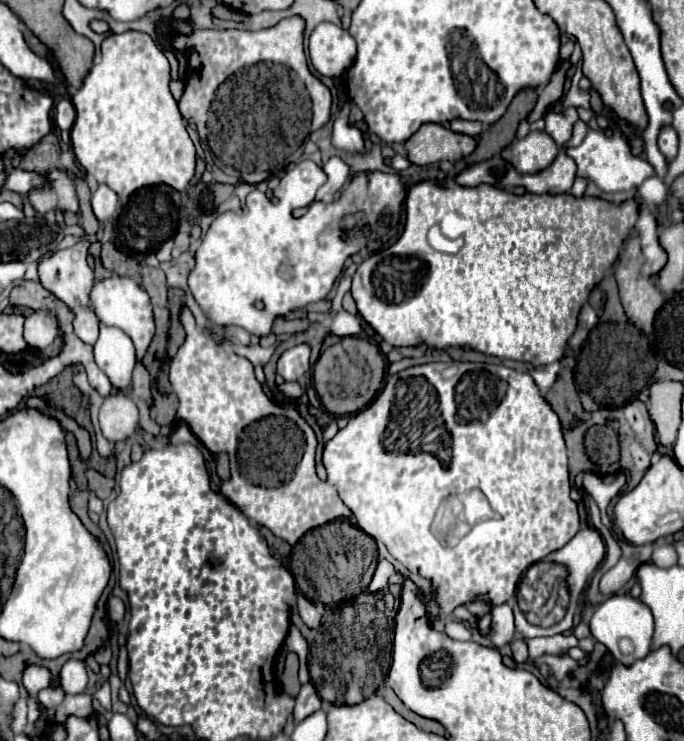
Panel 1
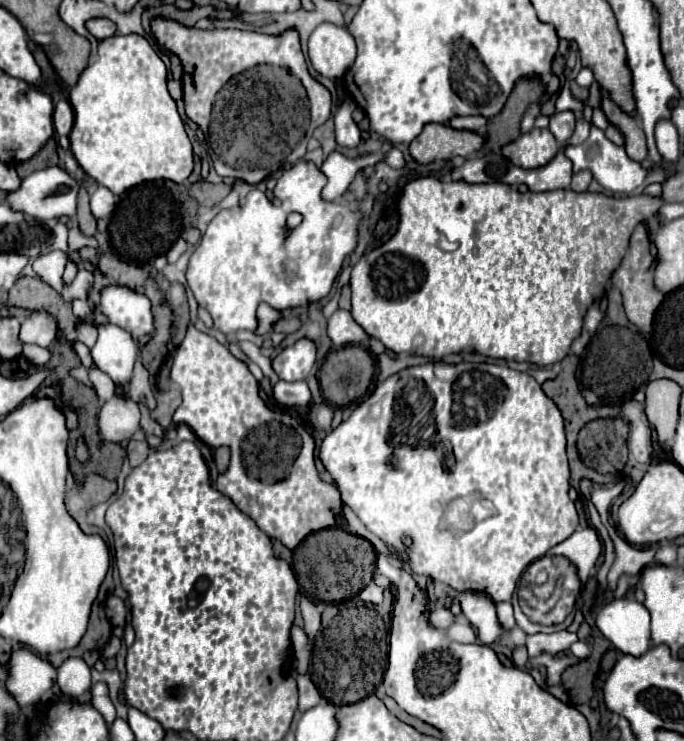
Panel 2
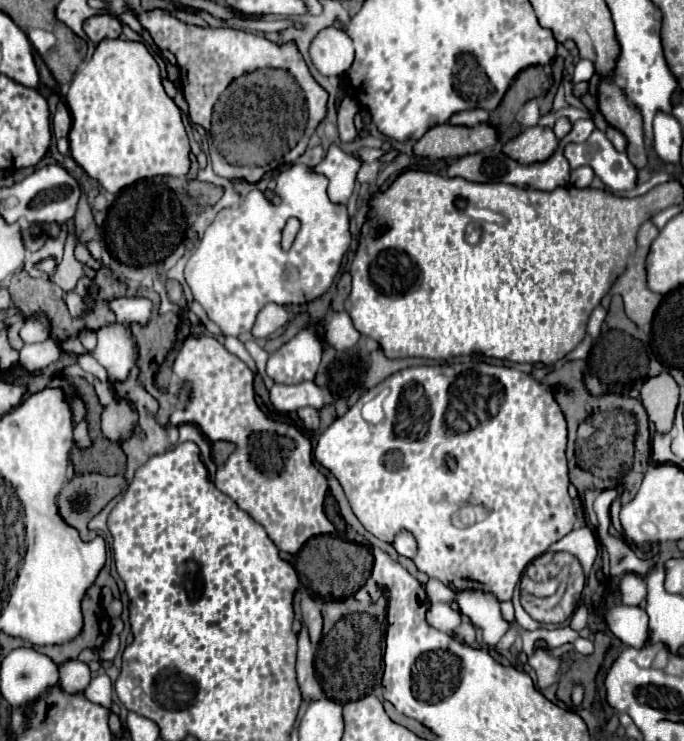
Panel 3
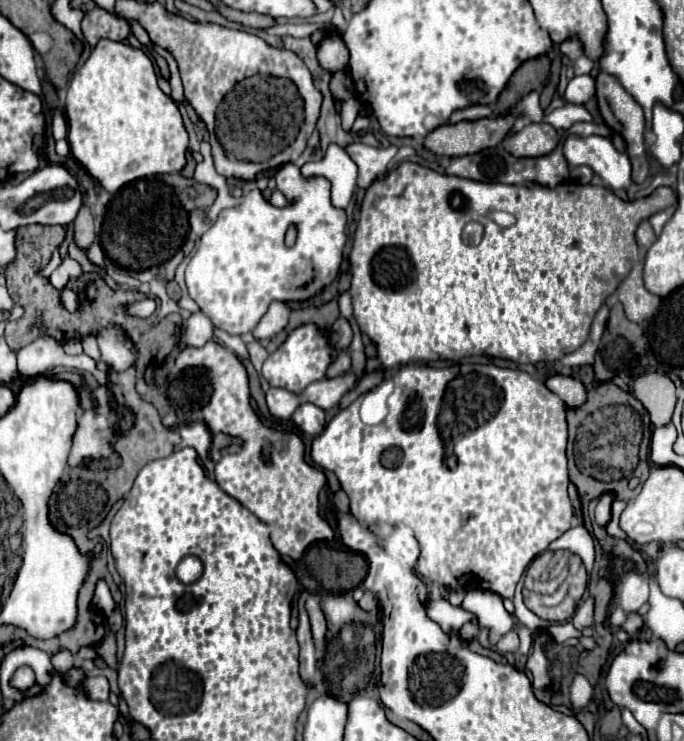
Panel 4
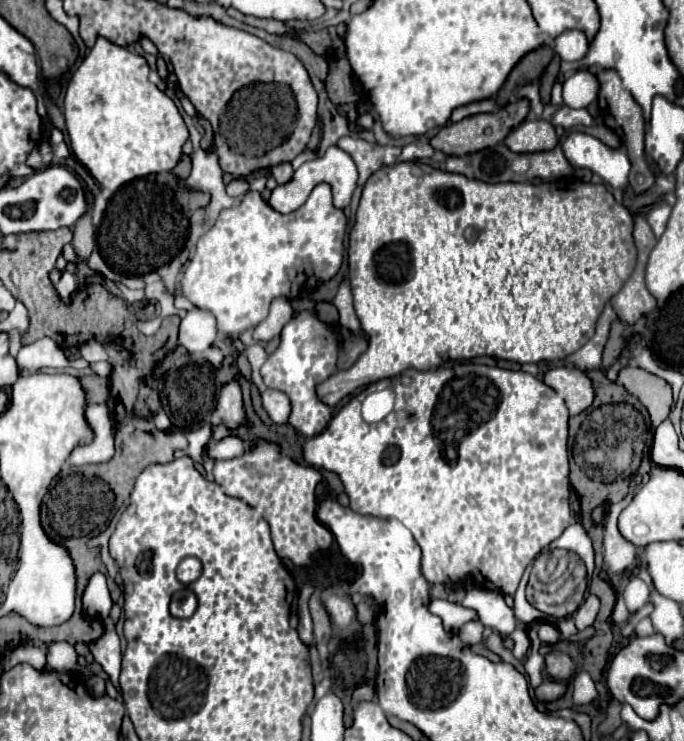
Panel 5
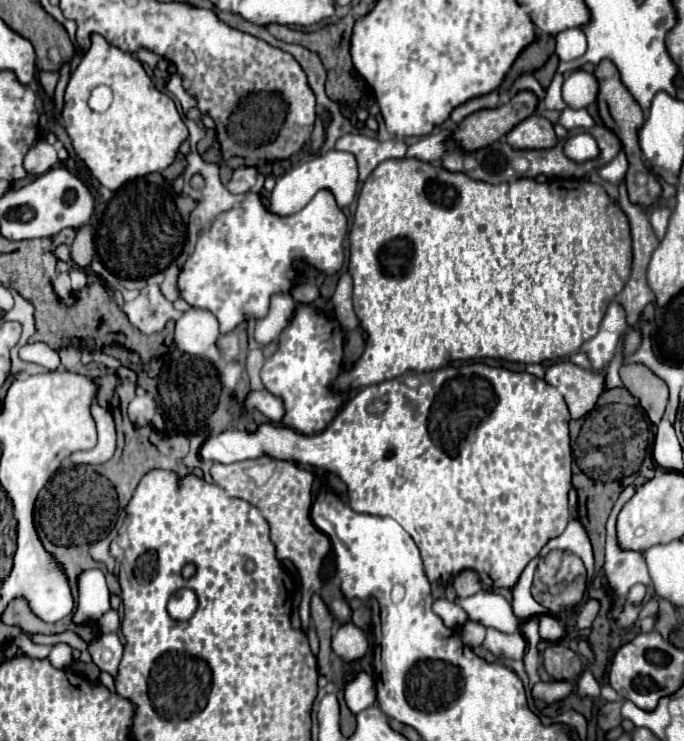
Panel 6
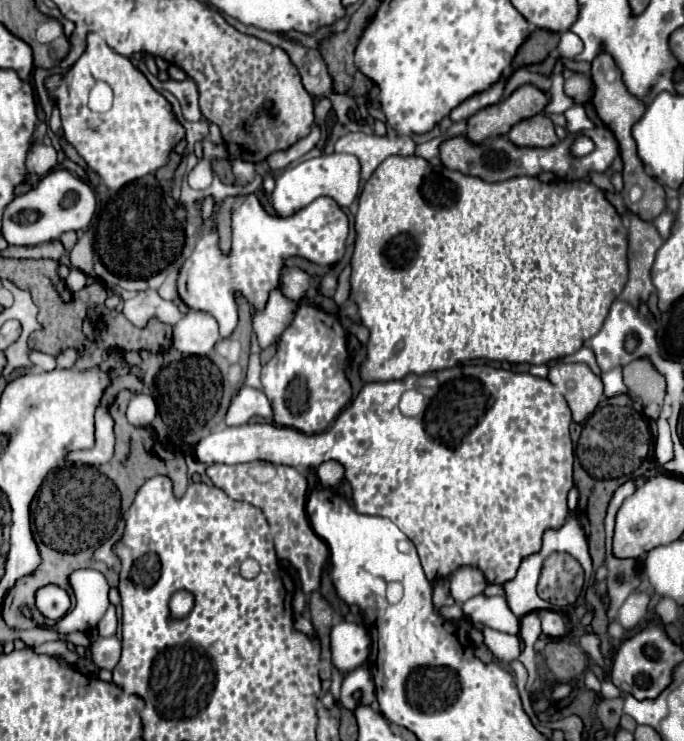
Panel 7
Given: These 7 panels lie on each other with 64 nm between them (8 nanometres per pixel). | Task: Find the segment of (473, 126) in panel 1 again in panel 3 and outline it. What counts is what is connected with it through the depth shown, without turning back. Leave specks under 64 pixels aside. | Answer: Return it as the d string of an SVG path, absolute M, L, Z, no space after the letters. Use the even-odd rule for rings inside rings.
M474 108L474 110L466 110L466 112L456 112L450 118L450 124L460 124L460 126L476 126L482 122L488 122L490 112L482 110L482 108Z

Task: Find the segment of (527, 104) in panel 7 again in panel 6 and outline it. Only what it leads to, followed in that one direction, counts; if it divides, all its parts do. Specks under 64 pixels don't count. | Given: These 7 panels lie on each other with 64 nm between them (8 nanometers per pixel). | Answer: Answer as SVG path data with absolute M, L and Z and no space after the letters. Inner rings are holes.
M522 90L508 104L478 110L472 116L464 118L460 126L456 126L454 138L466 152L484 148L500 140L504 134L508 134L518 122L532 116L536 108L538 108L536 94L530 90Z

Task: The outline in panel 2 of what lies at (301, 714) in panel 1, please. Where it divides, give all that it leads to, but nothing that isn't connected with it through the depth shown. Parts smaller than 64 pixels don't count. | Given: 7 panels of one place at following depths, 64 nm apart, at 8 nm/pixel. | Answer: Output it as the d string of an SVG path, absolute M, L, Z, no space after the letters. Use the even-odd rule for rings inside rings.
M296 672L296 682L298 682L298 688L300 688L298 708L300 708L302 712L322 702L322 695L318 687L310 680L310 674L298 674L298 672Z

